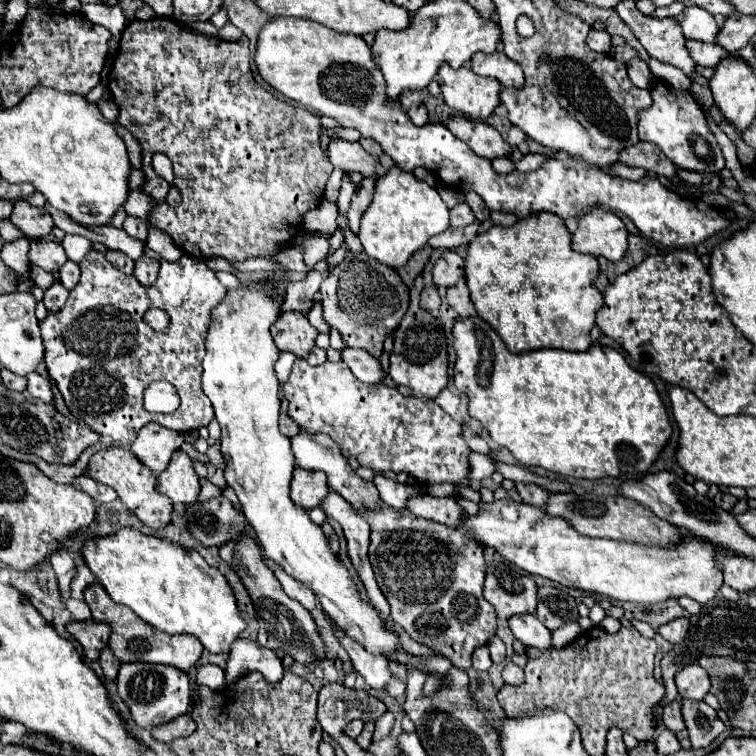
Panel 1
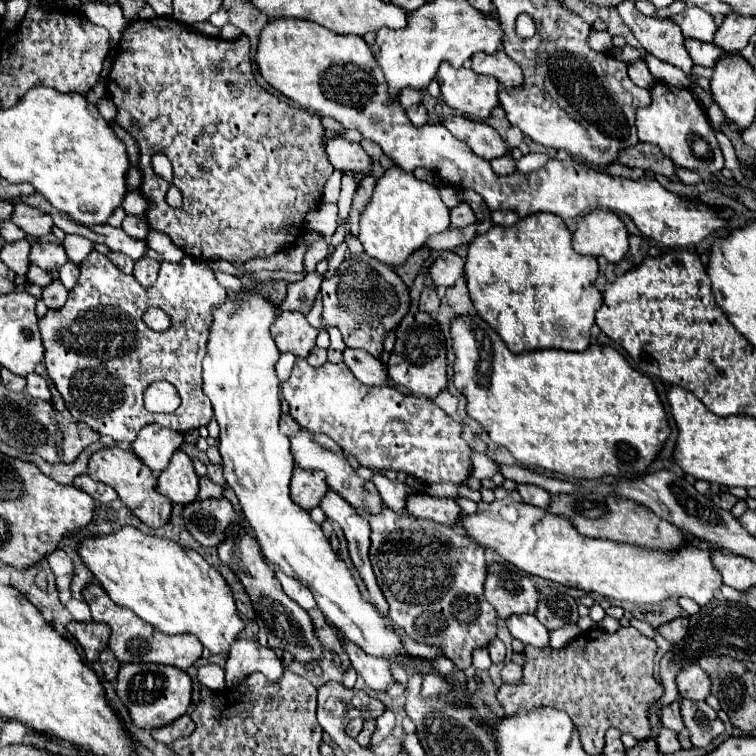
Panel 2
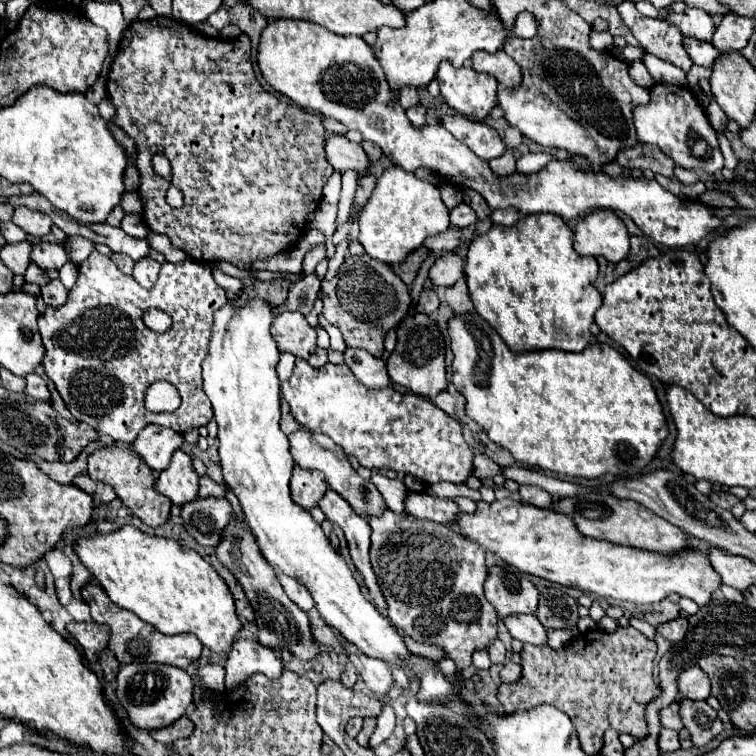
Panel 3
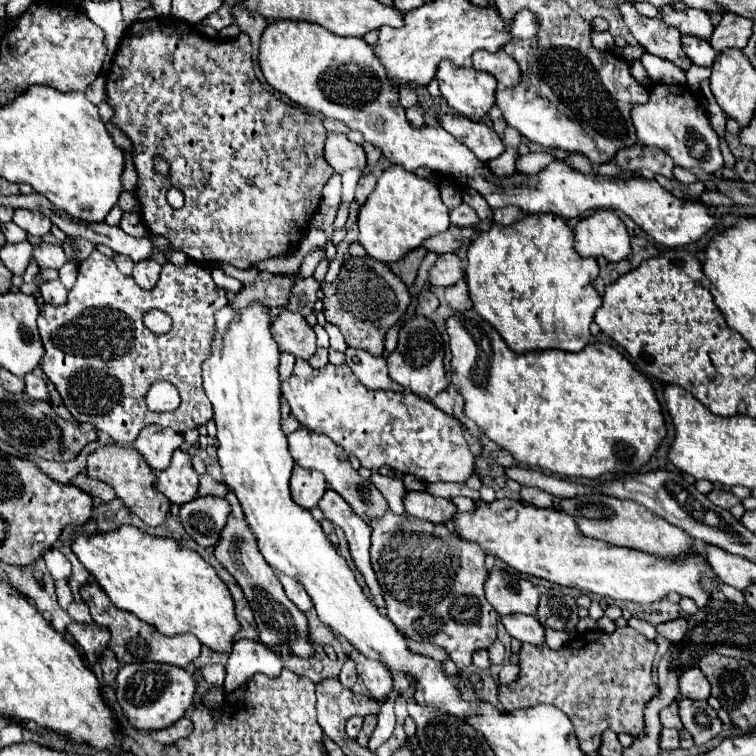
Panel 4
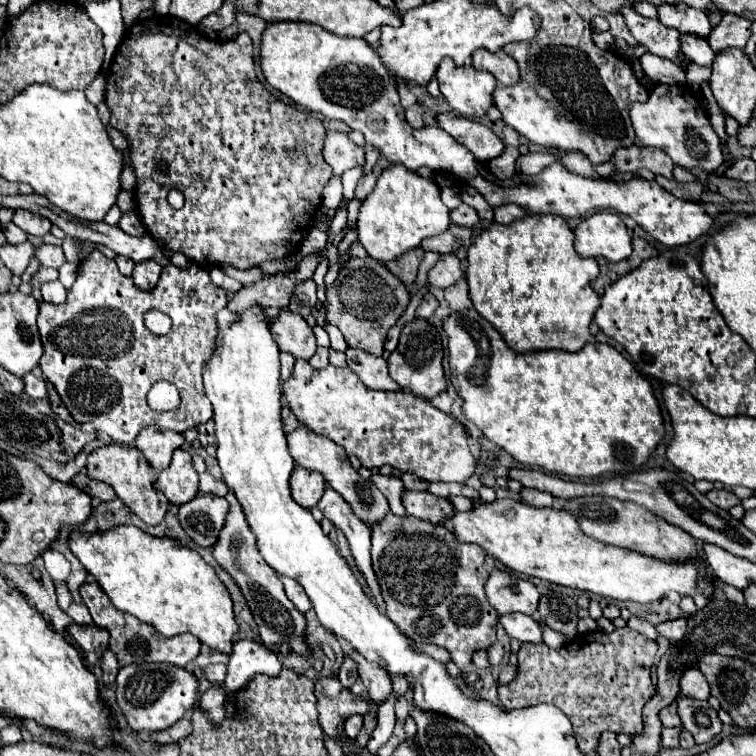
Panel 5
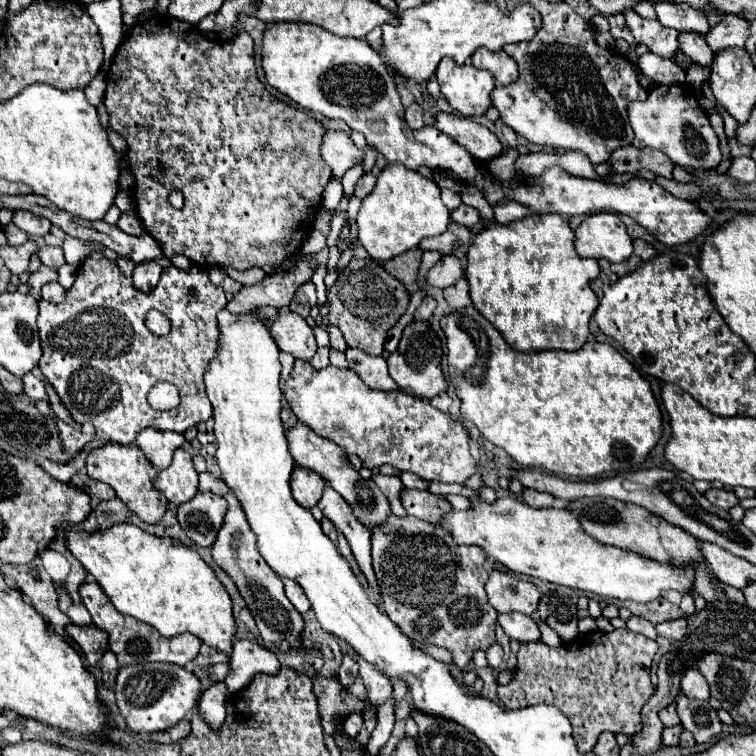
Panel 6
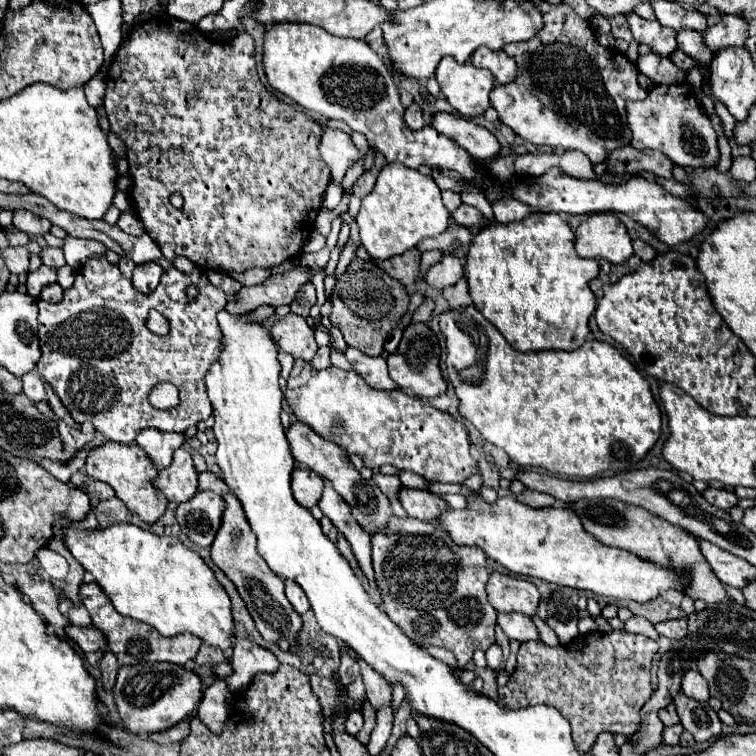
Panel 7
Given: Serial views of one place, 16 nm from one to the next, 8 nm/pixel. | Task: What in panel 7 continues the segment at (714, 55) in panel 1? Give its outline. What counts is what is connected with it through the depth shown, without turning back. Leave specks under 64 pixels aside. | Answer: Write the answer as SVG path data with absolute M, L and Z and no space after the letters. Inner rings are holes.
M694 30L678 32L678 48L704 66L710 66L712 56L714 56L712 50L708 50L708 46L704 44L704 38L700 36L700 32L694 32Z

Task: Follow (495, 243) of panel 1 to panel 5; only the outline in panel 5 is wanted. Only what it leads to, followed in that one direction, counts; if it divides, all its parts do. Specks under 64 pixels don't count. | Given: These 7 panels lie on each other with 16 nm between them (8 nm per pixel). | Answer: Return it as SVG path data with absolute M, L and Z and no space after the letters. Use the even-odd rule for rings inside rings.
M526 214L510 226L492 224L480 236L474 238L468 248L466 282L470 286L470 298L476 312L486 318L506 340L514 352L532 350L568 350L578 352L590 336L590 322L600 298L590 288L590 282L598 276L598 264L594 258L578 258L574 250L574 232L562 216L552 214Z

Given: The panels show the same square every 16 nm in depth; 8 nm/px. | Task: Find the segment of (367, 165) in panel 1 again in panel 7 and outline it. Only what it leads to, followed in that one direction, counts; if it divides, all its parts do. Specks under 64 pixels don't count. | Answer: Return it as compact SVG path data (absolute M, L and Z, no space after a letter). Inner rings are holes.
M324 128L320 154L322 160L332 168L332 178L336 182L342 182L346 170L362 158L362 152L354 146L352 138L346 132L332 130L332 128Z

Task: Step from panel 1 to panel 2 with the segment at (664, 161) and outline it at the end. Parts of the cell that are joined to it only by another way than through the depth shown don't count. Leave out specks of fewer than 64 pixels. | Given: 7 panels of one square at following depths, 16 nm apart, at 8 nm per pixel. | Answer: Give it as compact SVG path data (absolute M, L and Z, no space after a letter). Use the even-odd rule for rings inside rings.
M638 142L636 146L624 148L618 156L620 164L626 164L630 168L642 168L642 170L650 170L652 174L662 174L666 178L674 176L676 166L668 160L668 156L664 156L660 152L660 148L648 144L648 142Z

